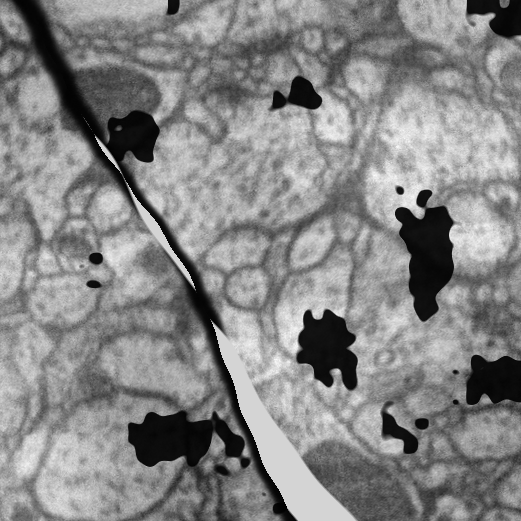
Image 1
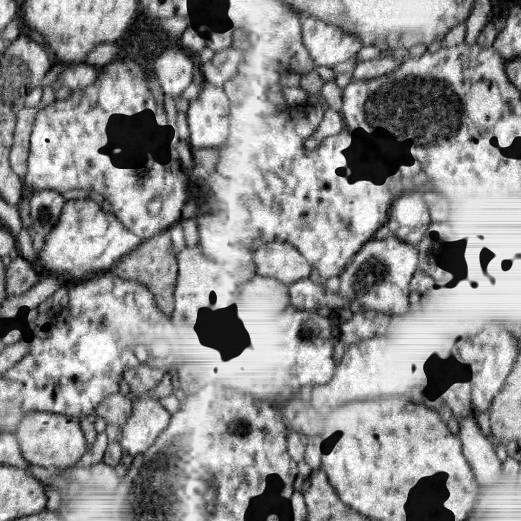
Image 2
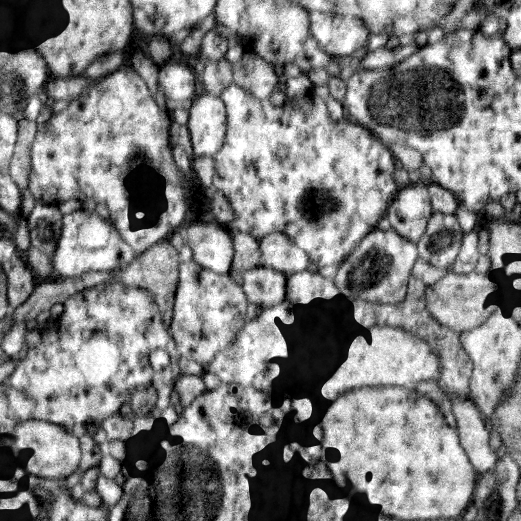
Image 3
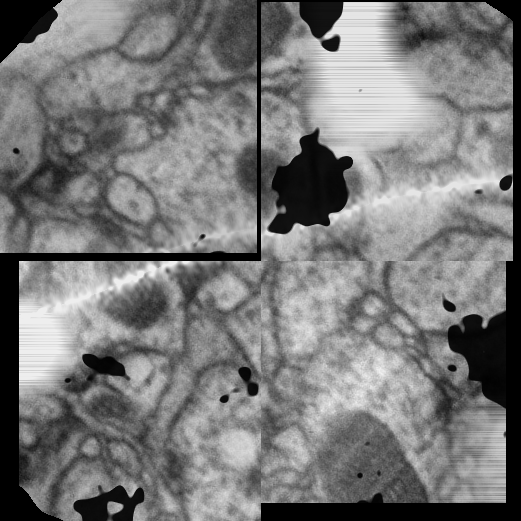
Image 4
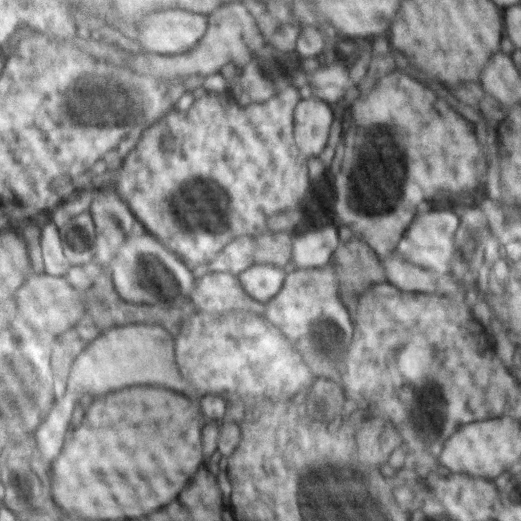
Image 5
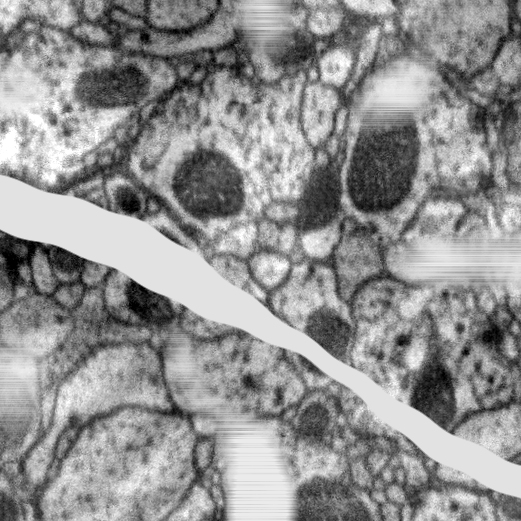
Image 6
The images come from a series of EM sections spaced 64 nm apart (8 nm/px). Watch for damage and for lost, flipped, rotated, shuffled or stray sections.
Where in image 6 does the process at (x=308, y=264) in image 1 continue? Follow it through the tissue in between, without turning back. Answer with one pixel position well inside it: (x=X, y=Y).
(x=318, y=244)

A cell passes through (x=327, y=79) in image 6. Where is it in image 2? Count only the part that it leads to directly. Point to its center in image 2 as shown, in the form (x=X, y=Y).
(x=174, y=71)

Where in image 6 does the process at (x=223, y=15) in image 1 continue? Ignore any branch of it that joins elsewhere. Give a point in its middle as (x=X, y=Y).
(x=183, y=7)

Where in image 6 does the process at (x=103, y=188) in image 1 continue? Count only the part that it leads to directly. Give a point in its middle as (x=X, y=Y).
(x=128, y=202)

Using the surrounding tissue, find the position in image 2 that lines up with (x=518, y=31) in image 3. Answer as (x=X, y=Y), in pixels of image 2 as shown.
(x=517, y=41)

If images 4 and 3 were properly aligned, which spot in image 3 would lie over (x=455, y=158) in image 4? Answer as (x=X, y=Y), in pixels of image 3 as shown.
(x=464, y=337)

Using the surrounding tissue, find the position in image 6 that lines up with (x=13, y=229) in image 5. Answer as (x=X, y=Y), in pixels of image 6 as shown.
(x=2, y=250)

